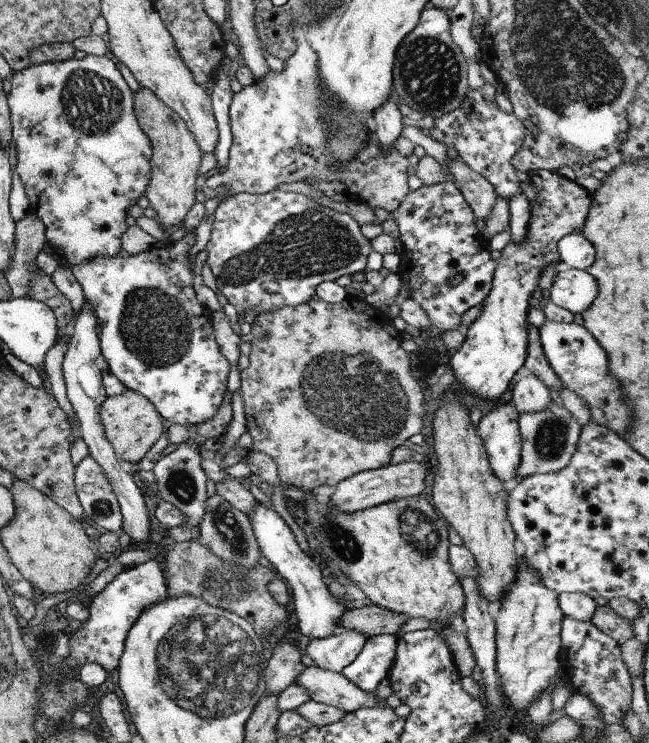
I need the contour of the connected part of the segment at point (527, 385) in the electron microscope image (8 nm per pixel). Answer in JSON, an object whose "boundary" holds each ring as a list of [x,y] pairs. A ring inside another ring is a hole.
{"boundary":[[[529,374],[521,377],[512,390],[511,402],[519,414],[545,411],[552,403],[549,388]]]}

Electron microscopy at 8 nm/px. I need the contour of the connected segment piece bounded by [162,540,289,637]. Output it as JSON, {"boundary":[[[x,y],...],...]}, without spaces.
{"boundary":[[[176,542],[163,549],[162,568],[167,580],[170,597],[190,595],[203,599],[210,606],[218,607],[247,620],[257,634],[270,634],[287,620],[289,612],[280,605],[268,591],[268,584],[276,579],[277,573],[267,563],[256,563],[253,569],[245,569],[241,564],[223,559],[214,554],[201,542]]]}

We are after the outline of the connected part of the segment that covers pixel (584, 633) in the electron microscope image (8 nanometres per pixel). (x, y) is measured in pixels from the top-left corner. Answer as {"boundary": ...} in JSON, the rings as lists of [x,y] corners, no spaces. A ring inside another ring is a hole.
{"boundary":[[[565,616],[561,625],[561,647],[563,649],[560,654],[560,666],[566,676],[562,680],[566,682],[569,690],[586,695],[593,703],[596,703],[600,707],[606,725],[622,724],[624,711],[630,709],[632,700],[632,678],[624,664],[621,647],[617,640],[598,630],[592,622],[580,622]]]}

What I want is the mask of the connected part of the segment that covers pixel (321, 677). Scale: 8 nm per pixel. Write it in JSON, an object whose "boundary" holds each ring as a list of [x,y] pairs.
{"boundary":[[[316,666],[306,667],[294,683],[303,686],[312,701],[338,707],[347,713],[375,709],[382,702],[374,693],[361,689],[344,674]]]}

